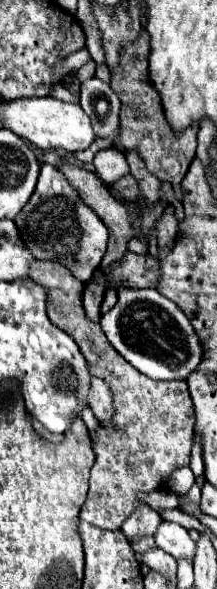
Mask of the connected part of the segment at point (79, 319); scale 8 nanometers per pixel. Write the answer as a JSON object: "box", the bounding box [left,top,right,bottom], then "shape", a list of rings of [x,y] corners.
{"box":[28,260,194,530],"shape":[[[36,260],[30,264],[28,278],[46,288],[46,312],[54,326],[64,330],[80,346],[92,376],[108,382],[114,398],[114,414],[108,424],[98,424],[92,448],[96,462],[90,474],[90,492],[82,506],[80,520],[104,530],[120,530],[124,520],[138,508],[140,494],[166,490],[174,468],[188,466],[194,436],[194,406],[184,380],[156,382],[132,368],[104,338],[100,324],[90,322],[82,308],[84,284],[76,282],[58,262]]]}

